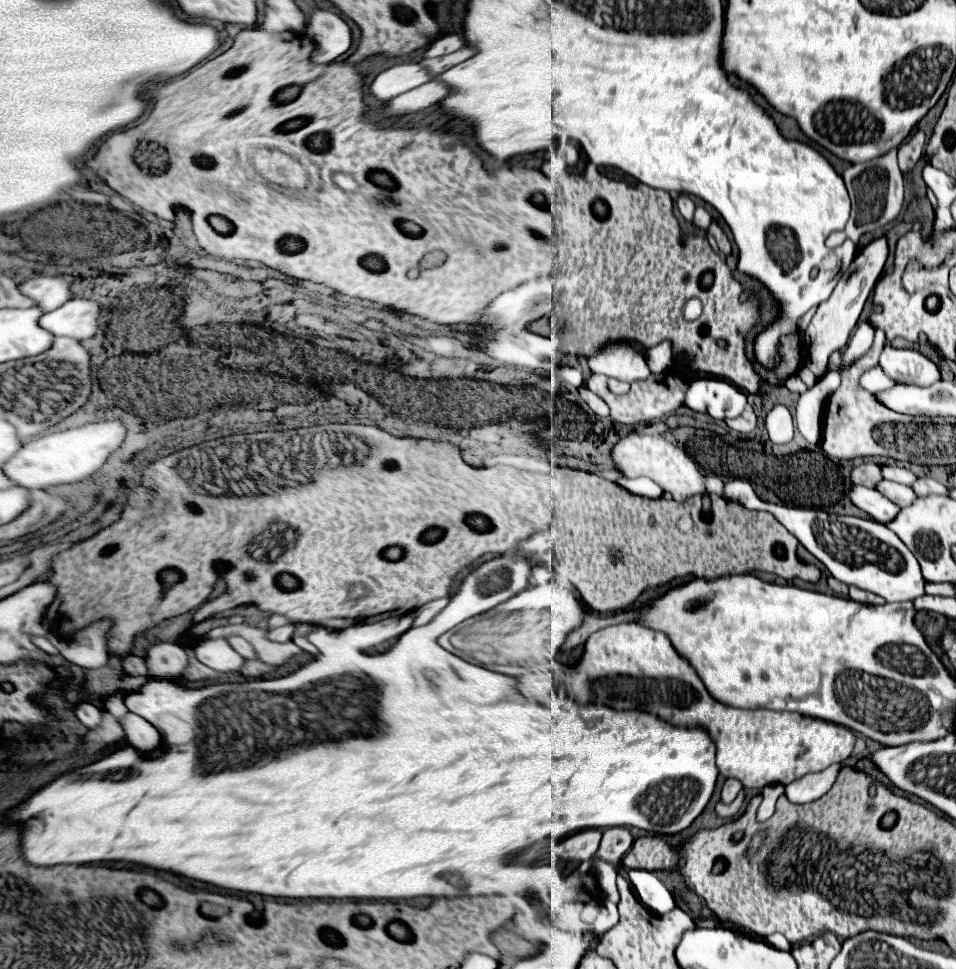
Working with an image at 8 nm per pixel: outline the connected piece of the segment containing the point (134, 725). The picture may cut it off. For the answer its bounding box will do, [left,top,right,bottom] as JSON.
[121,714,163,754]

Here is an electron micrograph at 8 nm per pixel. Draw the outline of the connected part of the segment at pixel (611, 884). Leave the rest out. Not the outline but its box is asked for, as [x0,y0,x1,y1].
[595,862,619,904]

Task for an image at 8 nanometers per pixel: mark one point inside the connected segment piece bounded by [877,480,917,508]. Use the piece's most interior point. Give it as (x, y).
(903, 495)

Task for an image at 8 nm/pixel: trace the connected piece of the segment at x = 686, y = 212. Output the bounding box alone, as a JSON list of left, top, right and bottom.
[677,194,695,220]

